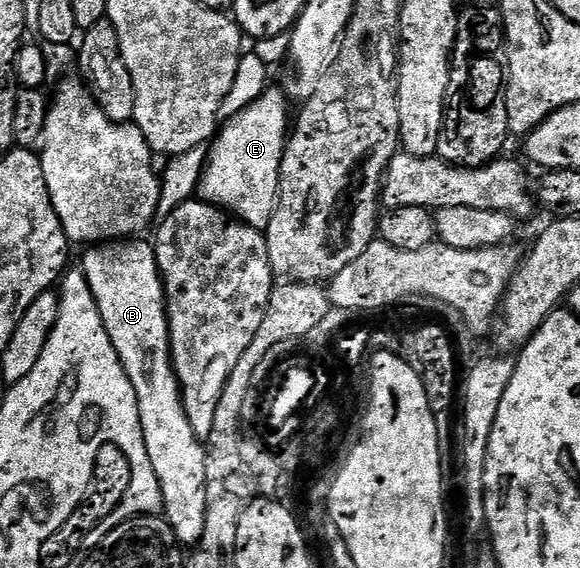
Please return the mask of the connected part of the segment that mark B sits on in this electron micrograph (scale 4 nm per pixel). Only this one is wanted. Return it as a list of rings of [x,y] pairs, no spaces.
[[[131,236],[91,245],[87,249],[90,251],[82,258],[80,269],[96,300],[96,308],[104,320],[104,328],[112,340],[112,348],[116,348],[116,356],[120,356],[120,364],[128,380],[132,380],[132,388],[138,401],[138,425],[144,432],[148,460],[152,460],[156,480],[160,480],[165,520],[174,529],[179,543],[183,547],[193,548],[197,546],[200,536],[204,536],[206,447],[203,439],[197,438],[192,432],[192,424],[188,424],[188,416],[184,412],[182,388],[178,385],[174,366],[170,362],[170,329],[166,319],[166,293],[162,290],[162,273],[158,270],[153,245],[149,241],[141,242],[142,240],[141,237]]]

